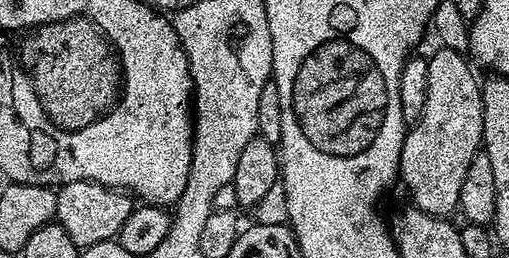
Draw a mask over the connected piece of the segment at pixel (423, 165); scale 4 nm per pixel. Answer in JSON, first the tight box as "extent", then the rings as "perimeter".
{"extent":[399,46,483,217],"perimeter":[[[442,46],[429,56],[425,106],[415,124],[406,129],[399,159],[401,184],[411,195],[410,203],[434,216],[450,217],[459,208],[461,181],[469,162],[483,143],[483,90],[471,73],[472,65],[462,52]]]}

